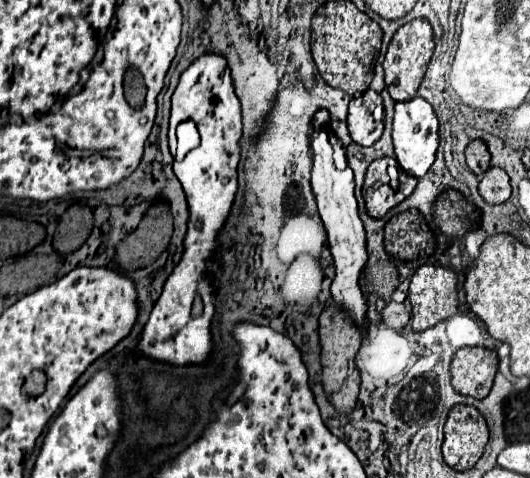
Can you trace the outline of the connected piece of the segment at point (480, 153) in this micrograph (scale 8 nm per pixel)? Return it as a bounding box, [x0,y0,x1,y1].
[465,140,491,174]

